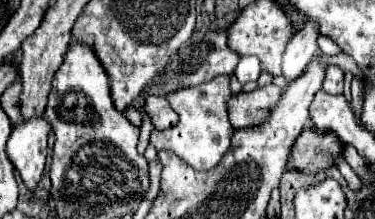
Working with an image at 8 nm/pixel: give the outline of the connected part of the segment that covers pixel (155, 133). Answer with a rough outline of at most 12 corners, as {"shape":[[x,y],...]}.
{"shape":[[230,78],[168,92],[178,124],[150,146],[194,170],[230,148]]}

